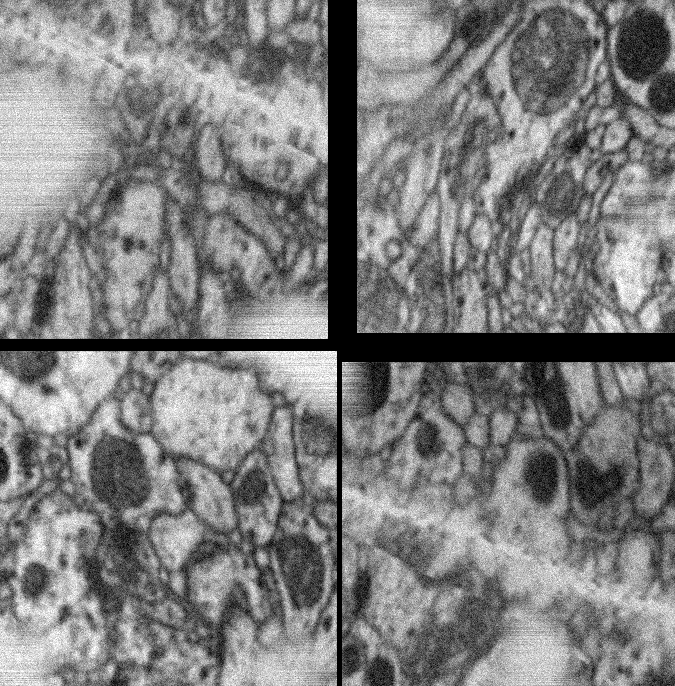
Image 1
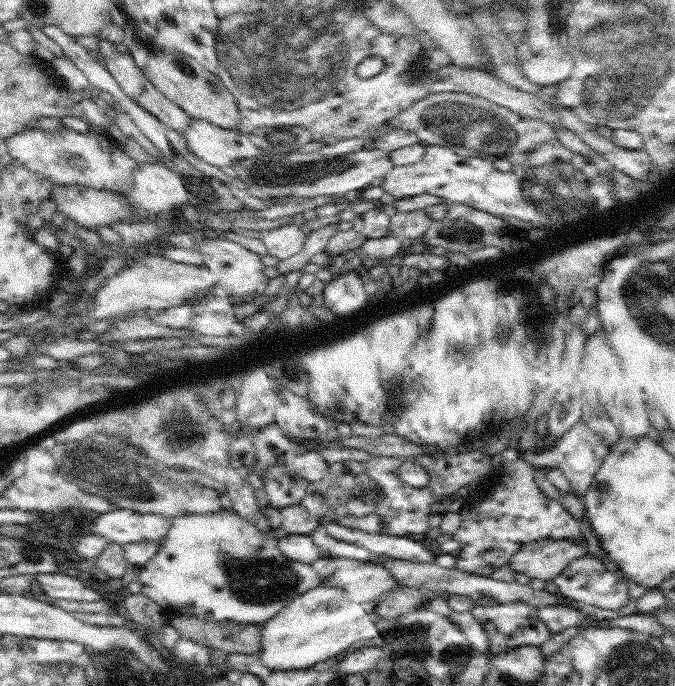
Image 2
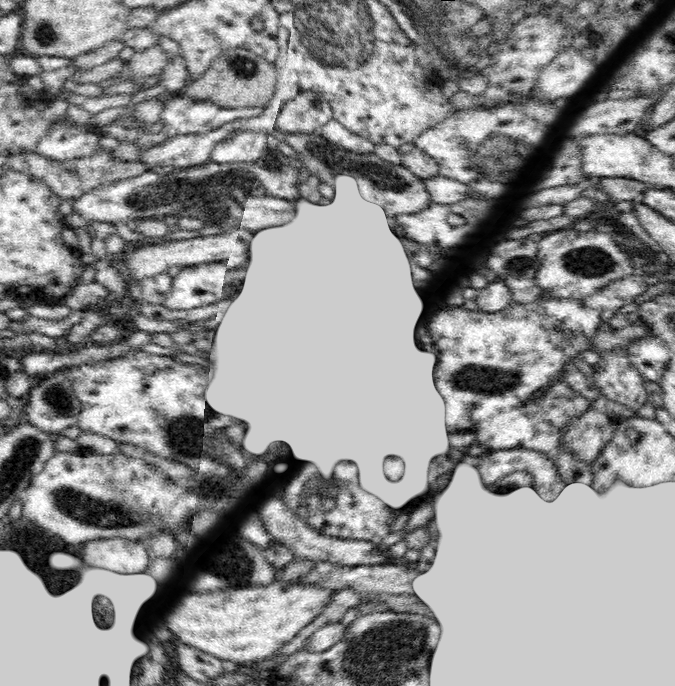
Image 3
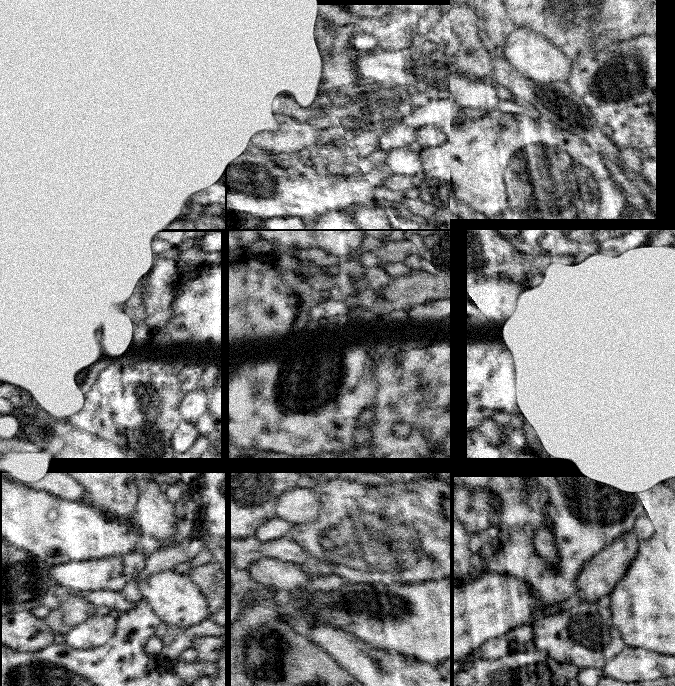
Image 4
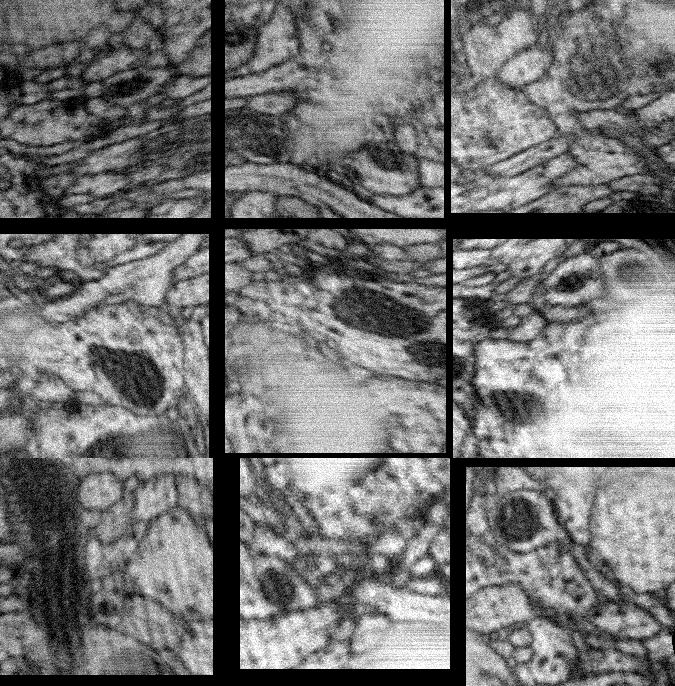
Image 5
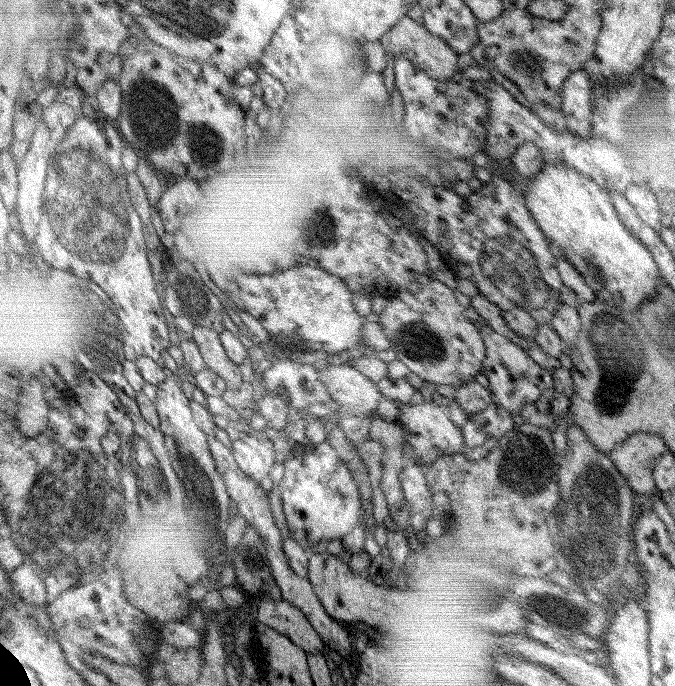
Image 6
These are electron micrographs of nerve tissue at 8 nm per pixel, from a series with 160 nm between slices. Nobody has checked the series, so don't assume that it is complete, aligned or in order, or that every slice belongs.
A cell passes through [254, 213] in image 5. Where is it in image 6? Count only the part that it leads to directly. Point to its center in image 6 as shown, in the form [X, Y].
[256, 458]

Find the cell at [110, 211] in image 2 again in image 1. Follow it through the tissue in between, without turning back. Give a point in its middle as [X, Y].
[157, 316]

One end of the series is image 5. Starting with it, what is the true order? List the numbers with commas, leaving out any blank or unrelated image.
5, 3, 2, 6, 1, 4

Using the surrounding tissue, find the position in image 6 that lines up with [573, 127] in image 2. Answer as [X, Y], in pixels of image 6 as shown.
[21, 241]

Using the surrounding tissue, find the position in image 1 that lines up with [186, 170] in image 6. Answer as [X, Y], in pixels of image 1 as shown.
[635, 98]

